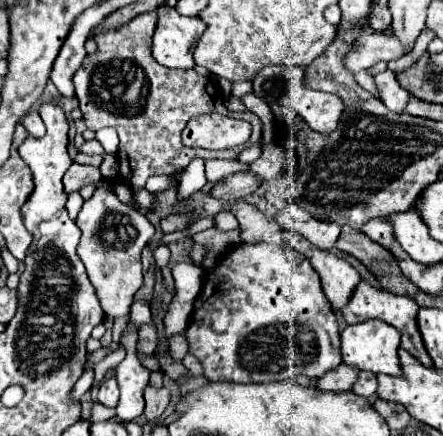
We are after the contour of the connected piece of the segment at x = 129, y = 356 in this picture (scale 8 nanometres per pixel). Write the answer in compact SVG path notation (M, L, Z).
M132 332L120 339L126 348L125 360L117 368L117 382L121 388L119 404L117 404L117 418L121 420L135 420L143 414L143 390L149 384L149 370L139 362L135 356L138 333Z

